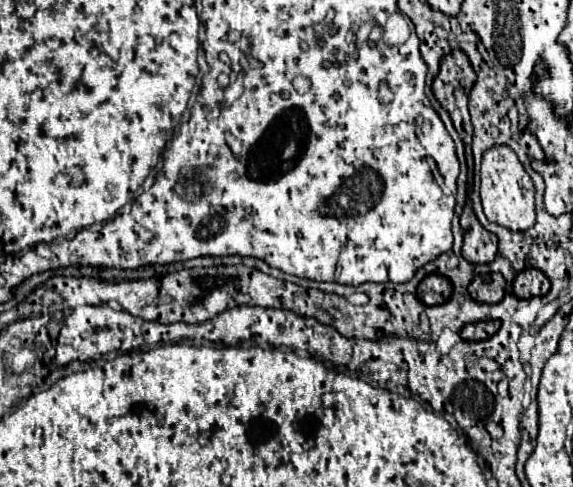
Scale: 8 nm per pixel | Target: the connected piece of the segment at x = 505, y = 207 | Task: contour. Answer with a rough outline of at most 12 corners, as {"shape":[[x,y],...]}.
{"shape":[[507,145],[481,161],[491,223],[535,225],[533,181]]}

